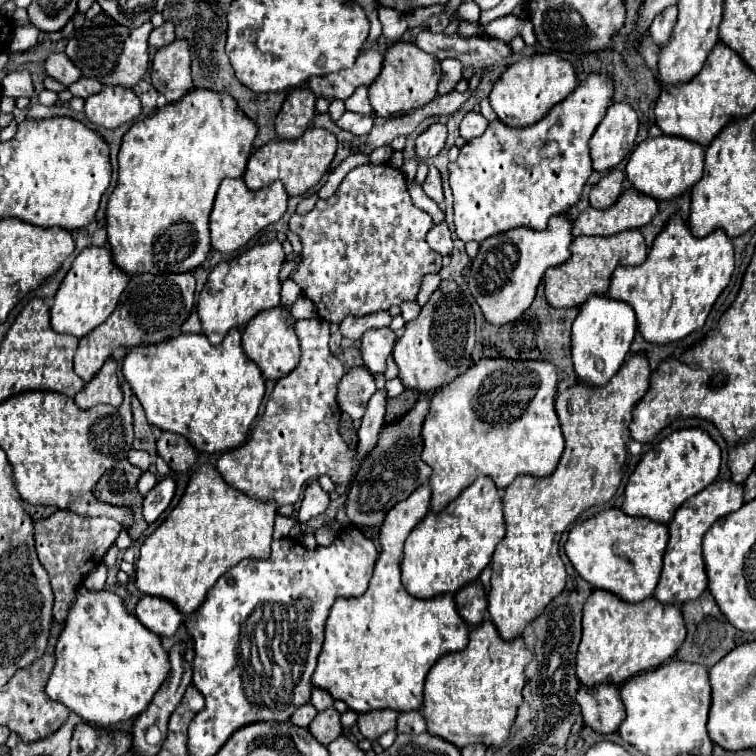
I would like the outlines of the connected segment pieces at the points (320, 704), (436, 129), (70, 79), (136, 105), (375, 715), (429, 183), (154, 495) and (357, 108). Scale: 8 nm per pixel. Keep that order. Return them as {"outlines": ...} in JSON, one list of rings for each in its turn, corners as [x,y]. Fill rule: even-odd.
{"outlines":[[[[314,688],[310,702],[312,702],[312,706],[314,706],[316,710],[326,710],[326,708],[330,708],[330,706],[334,704],[334,698],[332,698],[330,694],[326,694],[326,692]]],[[[432,124],[426,132],[422,132],[416,138],[414,152],[416,152],[418,160],[426,160],[426,158],[436,156],[444,148],[446,138],[448,138],[448,128],[444,124]]],[[[50,54],[50,58],[46,60],[46,70],[52,78],[56,78],[58,82],[62,82],[66,86],[74,84],[82,76],[78,66],[74,62],[70,62],[70,58],[66,54]]],[[[106,86],[102,92],[86,98],[84,106],[84,114],[92,124],[110,130],[138,118],[140,112],[142,112],[140,100],[132,90],[114,86]]],[[[378,710],[378,712],[368,712],[368,714],[358,716],[358,728],[362,736],[372,742],[372,748],[376,752],[382,750],[378,744],[378,738],[388,730],[394,730],[396,718],[398,718],[398,712],[394,710]]],[[[428,167],[428,174],[422,184],[425,194],[434,202],[442,202],[444,194],[442,194],[442,184],[440,184],[440,172],[434,167]]],[[[172,476],[162,478],[144,498],[144,506],[142,506],[144,518],[148,522],[156,522],[158,516],[170,506],[174,492],[176,492],[176,480]]],[[[366,86],[358,88],[358,90],[346,100],[346,110],[374,116],[374,110],[372,110],[372,106],[370,106],[370,102],[368,102],[368,88],[366,88]]]]}

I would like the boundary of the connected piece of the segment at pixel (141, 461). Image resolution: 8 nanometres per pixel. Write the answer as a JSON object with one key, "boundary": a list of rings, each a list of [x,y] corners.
{"boundary":[[[132,450],[132,452],[128,454],[128,460],[130,460],[134,466],[138,466],[138,468],[150,468],[150,464],[152,464],[150,454],[144,452],[144,450]]]}

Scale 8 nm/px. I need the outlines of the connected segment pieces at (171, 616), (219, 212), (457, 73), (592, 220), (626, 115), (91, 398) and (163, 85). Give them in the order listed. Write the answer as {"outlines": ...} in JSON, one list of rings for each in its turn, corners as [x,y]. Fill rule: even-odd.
{"outlines":[[[[154,596],[140,598],[134,616],[158,636],[174,636],[178,626],[182,624],[182,614],[176,610],[176,606]]],[[[242,178],[236,180],[222,180],[216,200],[214,200],[214,208],[210,214],[210,234],[212,234],[212,248],[218,252],[234,252],[240,246],[244,246],[258,230],[278,222],[282,218],[282,214],[286,212],[286,204],[288,204],[288,194],[284,190],[282,182],[274,182],[258,192],[252,192],[246,188]]],[[[442,60],[442,80],[438,86],[438,94],[448,94],[462,80],[462,64],[458,60]]],[[[626,190],[622,192],[622,196],[618,198],[618,202],[614,206],[610,206],[608,210],[594,210],[592,206],[588,206],[572,224],[572,236],[612,236],[618,234],[622,230],[638,230],[644,224],[648,224],[654,216],[656,216],[656,200],[644,194],[638,194],[638,190]]],[[[612,102],[590,138],[590,158],[596,172],[604,174],[626,158],[636,140],[638,116],[626,102]]],[[[108,358],[102,370],[94,376],[92,382],[84,386],[84,390],[74,398],[78,408],[88,410],[94,404],[110,404],[120,406],[122,404],[122,390],[118,386],[118,366],[114,358]]],[[[176,40],[156,52],[152,60],[152,86],[166,98],[166,102],[178,102],[190,92],[190,60],[186,40]]]]}

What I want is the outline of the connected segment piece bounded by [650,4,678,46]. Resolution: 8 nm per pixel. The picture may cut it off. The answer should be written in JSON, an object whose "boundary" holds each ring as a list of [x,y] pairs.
{"boundary":[[[674,4],[674,6],[668,6],[664,12],[660,12],[654,18],[654,22],[650,26],[650,36],[656,40],[658,46],[662,46],[662,44],[668,42],[670,32],[672,32],[672,28],[676,24],[676,16],[678,16],[678,6]]]}

